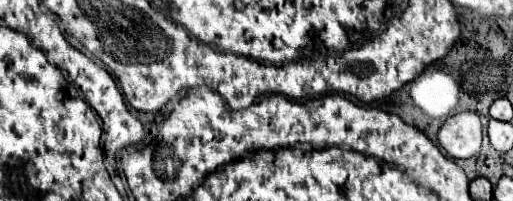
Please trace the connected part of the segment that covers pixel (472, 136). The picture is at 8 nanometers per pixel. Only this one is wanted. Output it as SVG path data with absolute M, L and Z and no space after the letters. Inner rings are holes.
M462 111L444 121L438 131L438 143L454 159L468 159L480 153L482 125L472 111Z

